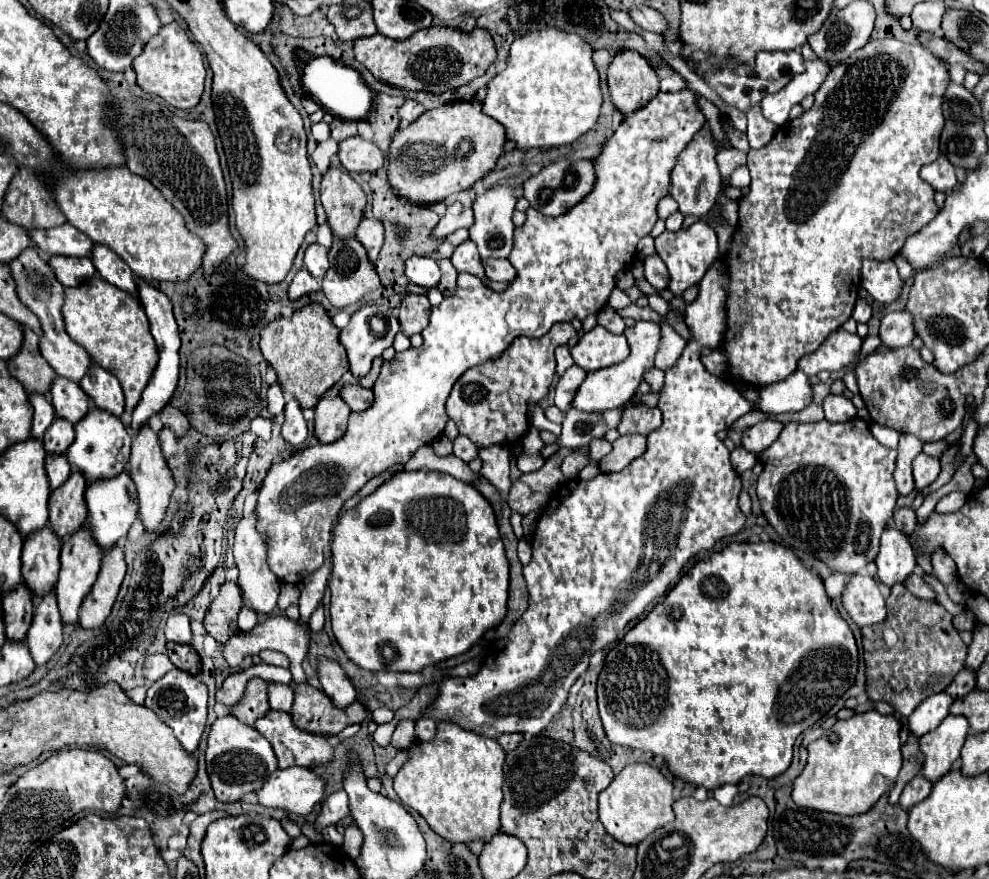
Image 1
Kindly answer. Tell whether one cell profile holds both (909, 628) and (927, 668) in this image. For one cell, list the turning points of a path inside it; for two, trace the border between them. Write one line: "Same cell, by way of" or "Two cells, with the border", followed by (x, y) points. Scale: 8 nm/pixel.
Same cell, by way of (918, 656)

